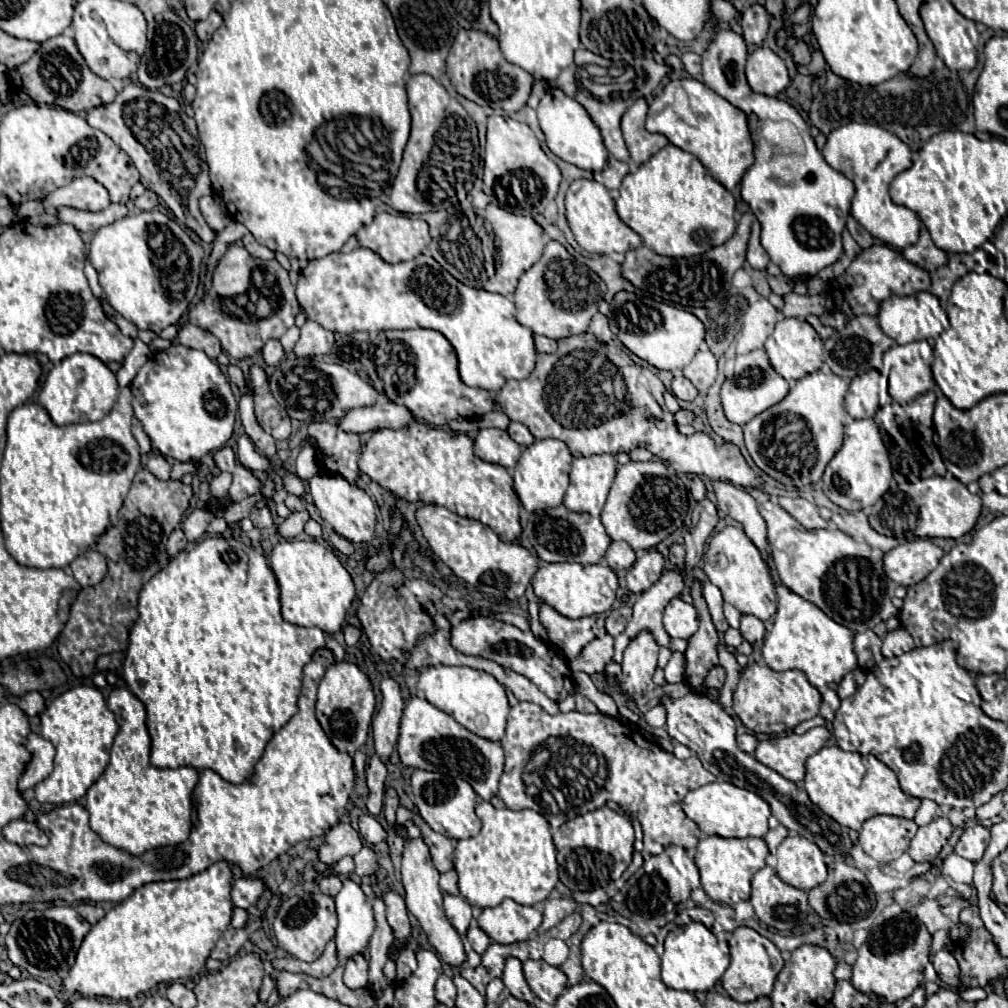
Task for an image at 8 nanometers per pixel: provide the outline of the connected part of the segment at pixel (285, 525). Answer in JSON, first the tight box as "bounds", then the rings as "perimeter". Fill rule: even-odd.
{"bounds":[277,512,309,540],"perimeter":[[[293,512],[287,520],[283,520],[279,526],[277,526],[277,532],[285,538],[285,540],[293,540],[297,538],[301,532],[303,532],[303,526],[305,522],[309,520],[309,512]]]}

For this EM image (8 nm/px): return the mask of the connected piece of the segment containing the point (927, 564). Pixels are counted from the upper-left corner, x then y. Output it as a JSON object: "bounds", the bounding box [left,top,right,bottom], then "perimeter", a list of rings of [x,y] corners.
{"bounds":[883,538,945,588],"perimeter":[[[917,538],[913,542],[891,548],[883,558],[883,568],[887,578],[907,588],[933,572],[943,554],[945,552],[929,538]]]}

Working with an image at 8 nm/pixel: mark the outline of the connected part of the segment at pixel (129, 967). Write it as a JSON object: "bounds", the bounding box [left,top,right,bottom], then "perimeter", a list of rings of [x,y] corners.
{"bounds":[63,860,233,1000],"perimeter":[[[219,860],[211,864],[207,870],[185,878],[185,880],[169,880],[169,882],[151,882],[137,888],[127,900],[119,902],[111,908],[105,918],[101,918],[85,936],[75,966],[69,970],[63,980],[69,992],[77,992],[81,996],[107,996],[111,1000],[133,1000],[141,992],[161,984],[175,982],[179,978],[195,976],[209,958],[215,942],[231,924],[233,902],[231,902],[231,884],[233,872],[231,864]]]}

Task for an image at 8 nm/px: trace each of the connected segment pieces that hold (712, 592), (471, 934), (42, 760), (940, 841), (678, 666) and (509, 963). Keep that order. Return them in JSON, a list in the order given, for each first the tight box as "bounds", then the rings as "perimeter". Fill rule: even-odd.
[{"bounds":[703,580,729,634],"perimeter":[[[705,580],[703,596],[705,596],[707,604],[709,604],[709,612],[711,612],[711,618],[713,618],[713,624],[717,628],[717,632],[725,634],[729,624],[727,624],[727,620],[723,616],[723,596],[721,596],[721,590],[715,584],[711,584],[709,580]]]},{"bounds":[465,922,491,954],"perimeter":[[[475,922],[467,928],[465,938],[467,938],[467,942],[473,946],[473,950],[475,950],[477,954],[483,954],[483,952],[487,950],[487,944],[491,942],[491,938],[489,938],[489,936],[487,936]]]},{"bounds":[19,734,55,792],"perimeter":[[[33,734],[27,738],[27,750],[31,752],[31,762],[27,764],[21,780],[19,780],[19,792],[31,790],[37,782],[45,780],[53,770],[53,758],[55,748],[49,740],[43,740],[39,734]]]},{"bounds":[907,818,953,862],"perimeter":[[[935,818],[933,822],[917,830],[907,852],[915,862],[933,862],[951,834],[953,834],[951,822],[947,818]]]},{"bounds":[665,652,685,682],"perimeter":[[[675,652],[671,656],[671,660],[667,662],[667,666],[665,666],[665,680],[667,682],[681,682],[683,680],[683,668],[685,668],[683,654]]]},{"bounds":[503,956,535,1002],"perimeter":[[[509,956],[505,960],[505,968],[503,968],[503,982],[505,986],[509,988],[509,992],[519,998],[519,1000],[527,1000],[527,1002],[533,1002],[535,996],[533,992],[529,990],[525,978],[523,978],[523,970],[521,970],[521,960]]]}]

